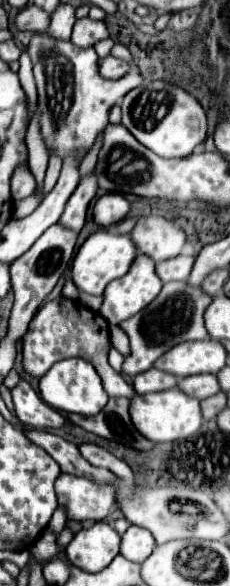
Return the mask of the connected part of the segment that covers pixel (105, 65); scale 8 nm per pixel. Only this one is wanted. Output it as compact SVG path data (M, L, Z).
M106 57L98 63L98 71L104 79L120 79L128 73L128 69L130 69L130 65L116 57Z

